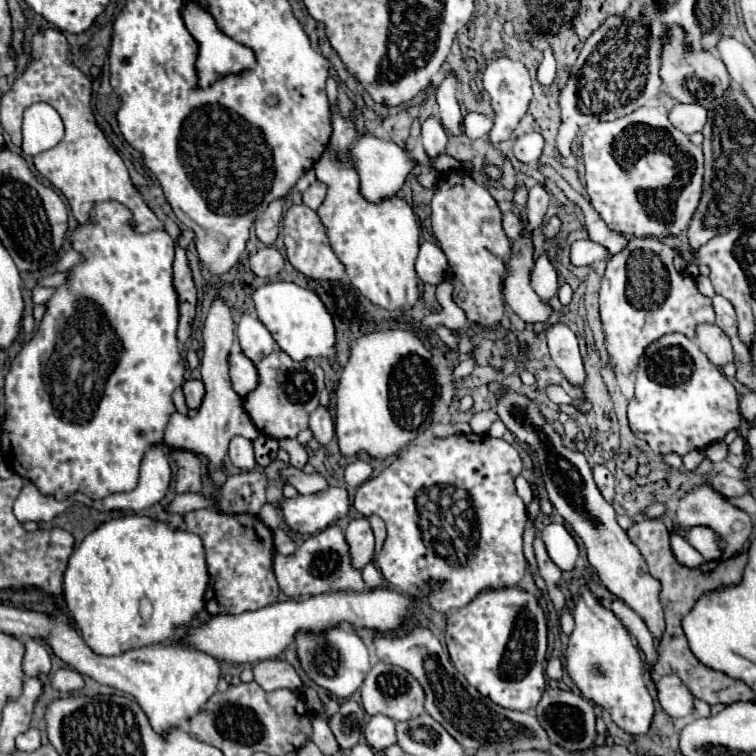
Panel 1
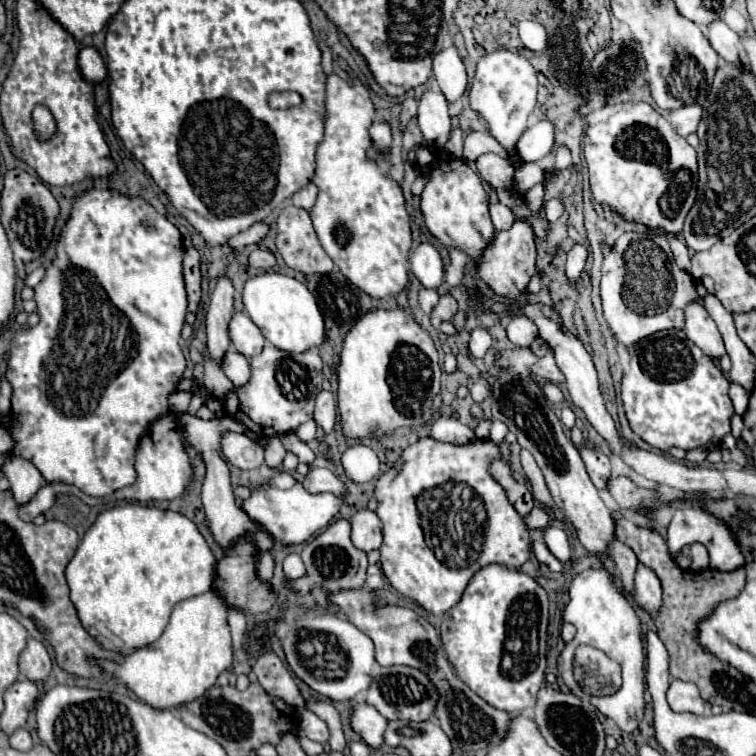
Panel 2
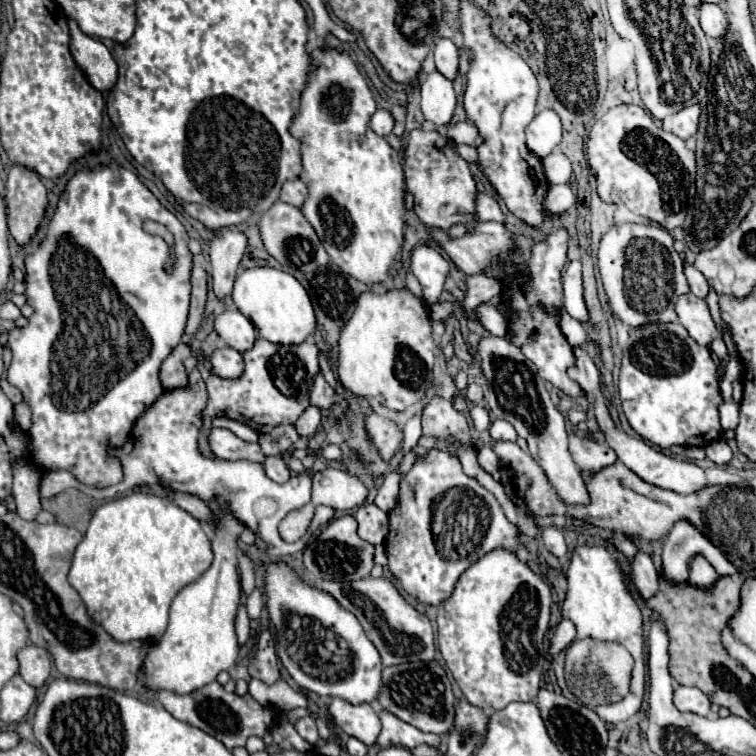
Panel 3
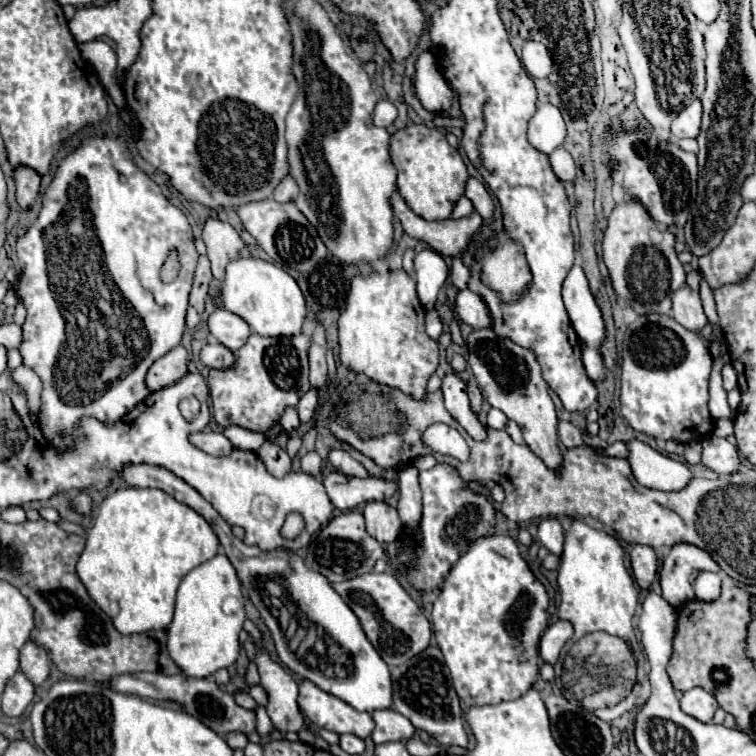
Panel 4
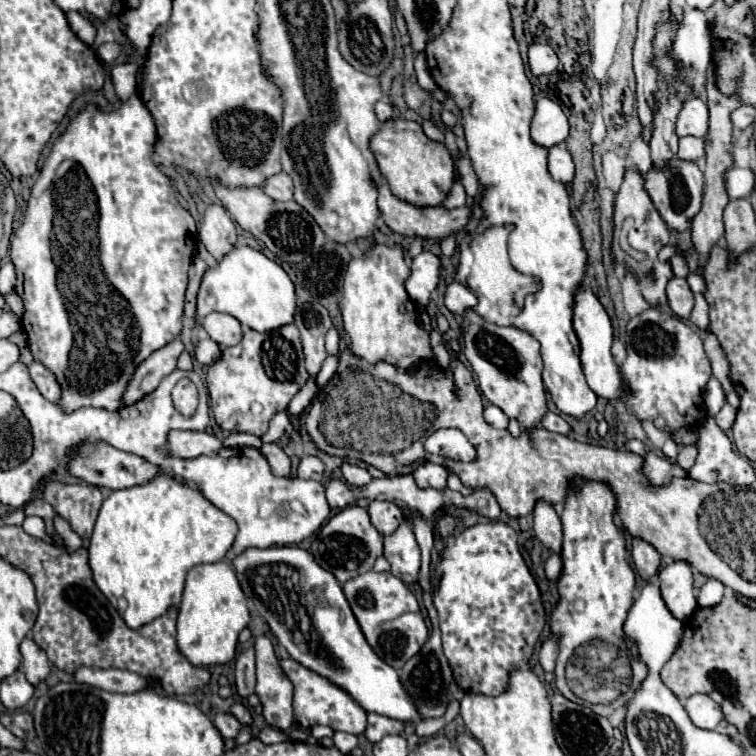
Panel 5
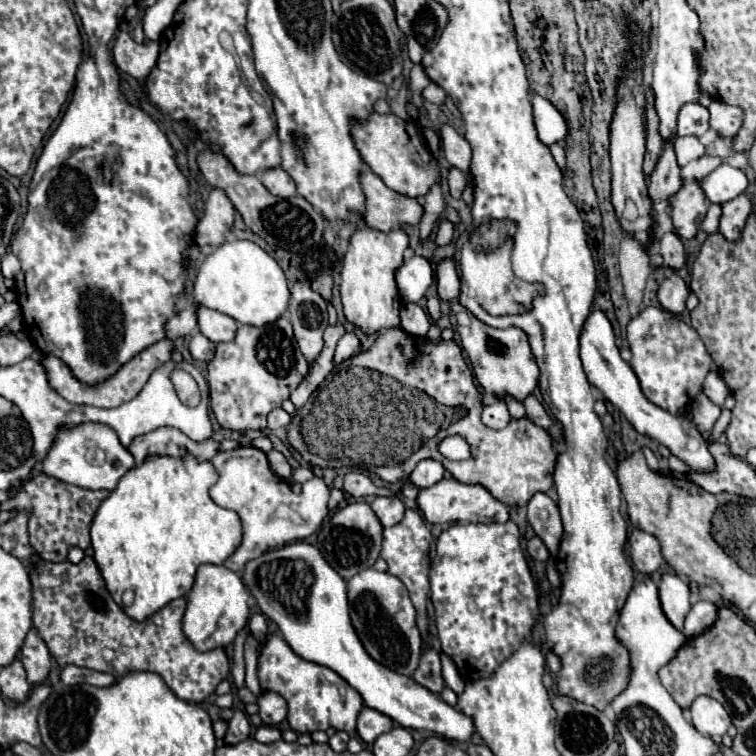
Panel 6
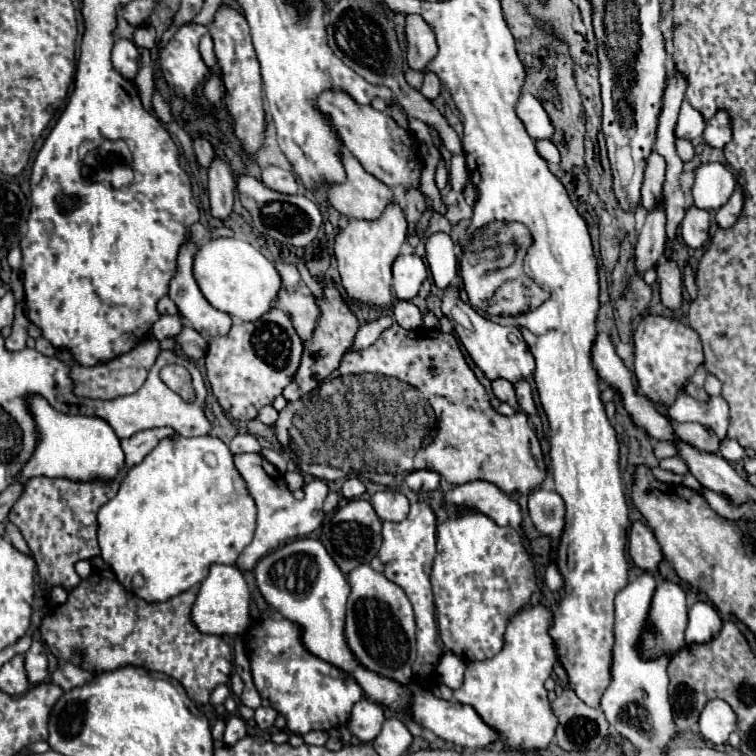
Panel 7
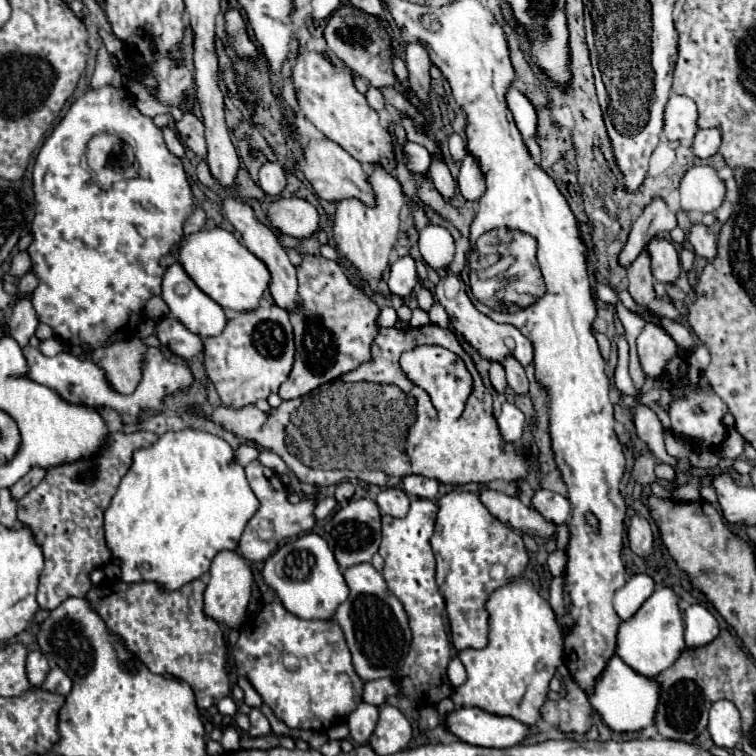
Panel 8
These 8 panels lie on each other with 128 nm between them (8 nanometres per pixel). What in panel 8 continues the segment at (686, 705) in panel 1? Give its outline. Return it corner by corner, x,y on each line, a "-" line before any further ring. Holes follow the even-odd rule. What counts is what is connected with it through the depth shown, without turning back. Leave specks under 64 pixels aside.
718,700
712,704
708,730
716,746
734,748
740,742
742,726
740,726
740,712
730,700

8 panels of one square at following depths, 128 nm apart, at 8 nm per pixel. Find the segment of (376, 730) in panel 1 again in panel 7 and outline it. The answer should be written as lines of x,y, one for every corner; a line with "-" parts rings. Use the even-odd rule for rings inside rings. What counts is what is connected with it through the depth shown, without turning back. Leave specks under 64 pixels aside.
266,618
258,624
254,622
246,630
246,648
252,678
260,696
270,700
270,706
286,718
286,728
294,734
304,736
312,730
328,732
330,726
344,726
350,720
352,706
364,696
360,684
346,672
308,652
302,644
302,628
286,618

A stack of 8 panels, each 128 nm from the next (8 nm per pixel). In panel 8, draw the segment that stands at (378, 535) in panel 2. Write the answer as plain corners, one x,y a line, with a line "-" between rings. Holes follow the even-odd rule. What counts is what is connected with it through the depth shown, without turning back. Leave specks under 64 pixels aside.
386,488
378,494
376,504
380,508
382,514
390,514
394,518
404,518
408,508
410,508
410,500
404,494
402,488

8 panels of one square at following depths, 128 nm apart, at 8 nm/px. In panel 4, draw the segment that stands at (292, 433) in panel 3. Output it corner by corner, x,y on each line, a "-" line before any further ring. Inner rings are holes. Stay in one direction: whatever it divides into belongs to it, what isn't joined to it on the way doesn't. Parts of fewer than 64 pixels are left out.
288,406
280,418
280,424
284,428
286,434
294,432
298,426
300,426
300,418
298,418
298,408
296,406

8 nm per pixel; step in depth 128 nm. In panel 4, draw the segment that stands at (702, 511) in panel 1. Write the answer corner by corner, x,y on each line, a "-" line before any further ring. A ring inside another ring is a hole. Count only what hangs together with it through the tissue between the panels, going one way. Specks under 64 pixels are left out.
678,544
670,550
670,554
664,558
662,570
660,570
660,584
662,584
662,596
668,604
674,608
680,608
688,600
688,582
694,572
708,570
708,572
720,572
720,566
706,554
704,550
698,550
690,544

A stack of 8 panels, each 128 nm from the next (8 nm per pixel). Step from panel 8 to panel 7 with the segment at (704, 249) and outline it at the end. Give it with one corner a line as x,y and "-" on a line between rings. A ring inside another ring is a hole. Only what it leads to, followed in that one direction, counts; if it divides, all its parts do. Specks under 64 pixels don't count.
696,206
686,210
686,216
680,226
682,240
690,248
702,248
710,238
710,216
706,210
698,210

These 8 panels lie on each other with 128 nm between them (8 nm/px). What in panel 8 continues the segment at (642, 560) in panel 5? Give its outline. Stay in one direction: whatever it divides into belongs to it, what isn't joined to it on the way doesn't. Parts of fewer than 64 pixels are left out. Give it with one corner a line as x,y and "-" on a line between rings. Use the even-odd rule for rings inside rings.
640,516
630,518
628,542
630,542
630,550
636,552
638,556
648,556
652,552
654,536
652,536
652,528
650,528
648,520
644,520

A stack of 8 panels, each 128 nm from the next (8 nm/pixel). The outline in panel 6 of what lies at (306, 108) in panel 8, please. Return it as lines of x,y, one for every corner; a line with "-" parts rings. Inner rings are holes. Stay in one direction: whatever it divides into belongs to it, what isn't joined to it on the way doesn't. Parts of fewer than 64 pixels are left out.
372,112
366,120
352,120
352,140
358,148
362,160
372,168
374,174
382,178
382,182
398,194
418,198
424,196
434,182
440,180
438,164
422,142
420,128
412,120
400,120
394,114
378,114

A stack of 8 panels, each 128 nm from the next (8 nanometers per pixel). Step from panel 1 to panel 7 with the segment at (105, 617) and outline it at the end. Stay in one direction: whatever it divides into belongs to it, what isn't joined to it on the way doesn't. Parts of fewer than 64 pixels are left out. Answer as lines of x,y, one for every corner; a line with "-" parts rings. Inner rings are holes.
174,434
172,438
164,438
160,440
160,444
138,464
134,466
122,480
120,484
120,490
118,494
106,502
100,510
98,510
98,542
100,542
100,550
102,550
102,558
104,562
114,570
116,578
124,584
124,586
130,586
130,580
134,574
142,574
144,576
144,586
136,590
136,594
148,602
164,602
168,598
174,598
186,590
190,590
194,584
200,584
206,574
208,574
208,568
212,564
236,564
236,558
240,556
240,552
250,544
252,540
252,534
254,534
254,526
256,526
256,504
248,492
248,486
246,482
242,480
242,476
238,474
236,466
234,466
234,460
232,460
232,454
228,450
228,446
216,438
216,436
198,436
198,438
184,438
180,434

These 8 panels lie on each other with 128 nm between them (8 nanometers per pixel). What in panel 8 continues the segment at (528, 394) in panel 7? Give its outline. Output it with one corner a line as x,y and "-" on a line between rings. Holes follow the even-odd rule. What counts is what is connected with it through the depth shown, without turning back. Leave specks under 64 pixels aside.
510,354
504,356
504,360
502,360
500,364
504,366
508,386
510,386
516,394
524,394
524,392
528,392
528,380
526,380
524,366
522,366
514,356
510,356

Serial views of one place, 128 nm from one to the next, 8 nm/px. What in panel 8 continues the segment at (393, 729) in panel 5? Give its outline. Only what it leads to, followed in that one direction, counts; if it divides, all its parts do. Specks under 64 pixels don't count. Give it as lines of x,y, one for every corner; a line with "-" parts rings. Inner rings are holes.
360,702
348,716
350,726
350,738
358,744
368,742
370,734
374,732
374,726
378,722
378,708
366,702

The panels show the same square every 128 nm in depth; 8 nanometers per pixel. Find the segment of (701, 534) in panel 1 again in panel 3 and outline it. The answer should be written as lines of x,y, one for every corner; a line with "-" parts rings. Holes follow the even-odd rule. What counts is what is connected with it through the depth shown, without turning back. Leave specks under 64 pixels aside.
696,556
690,564
690,584
708,590
716,580
718,580
718,574
710,566
710,562
706,562
706,558
702,556

